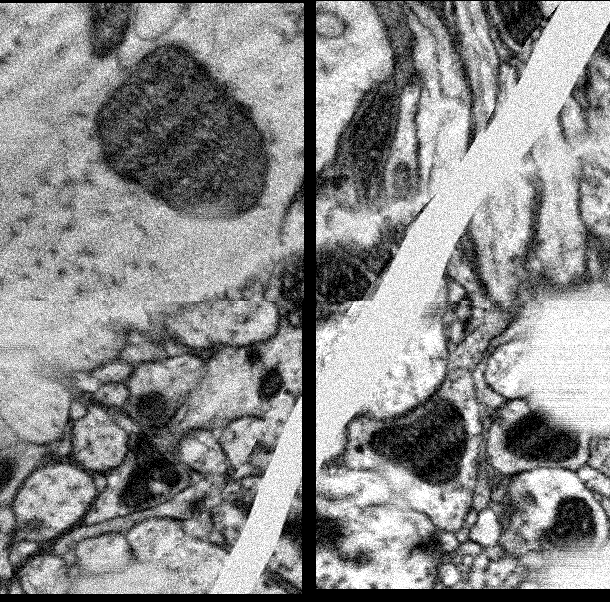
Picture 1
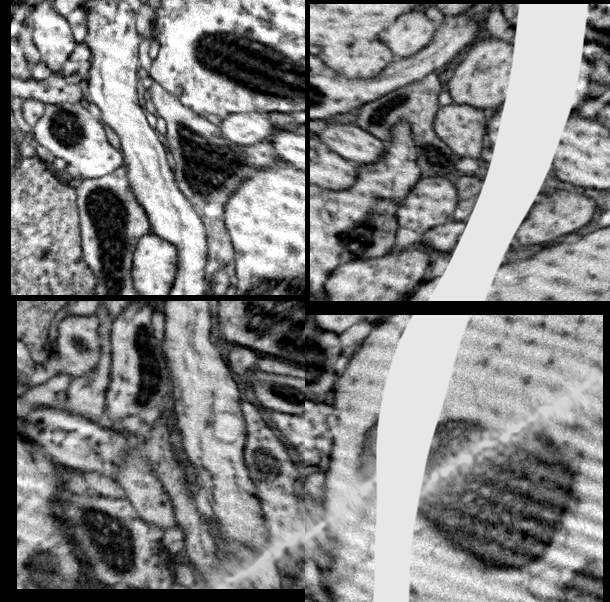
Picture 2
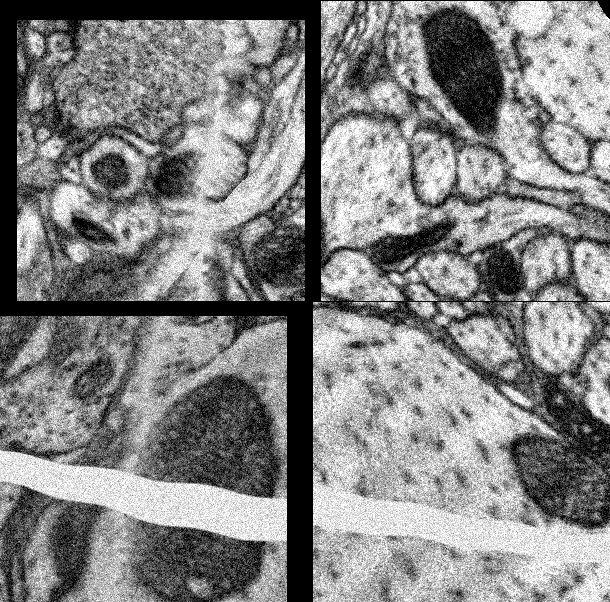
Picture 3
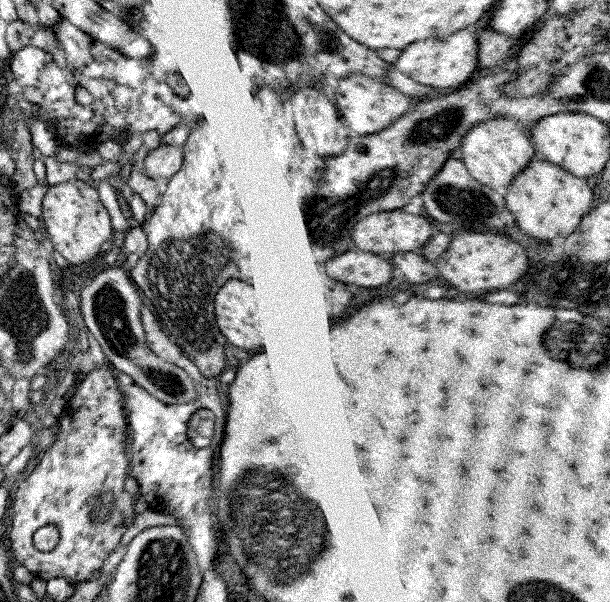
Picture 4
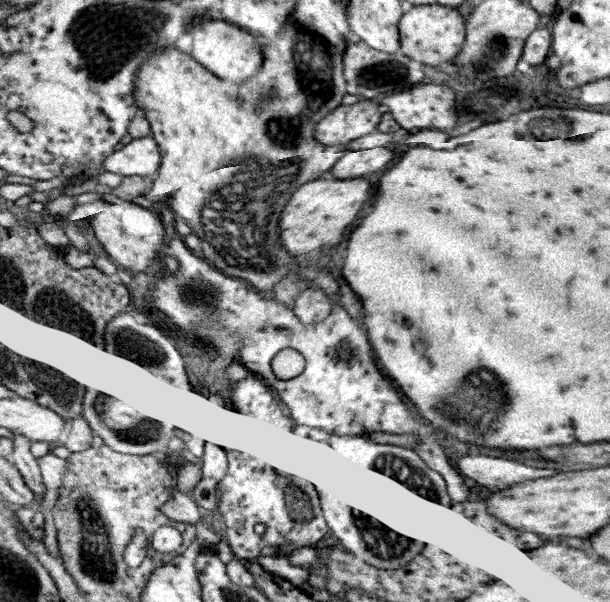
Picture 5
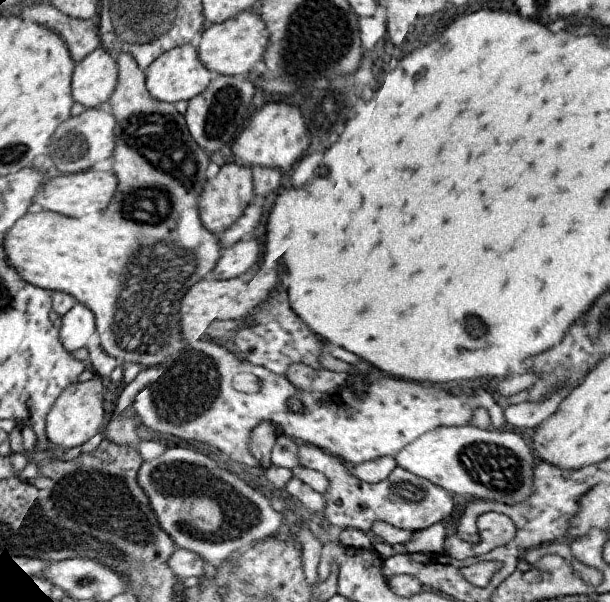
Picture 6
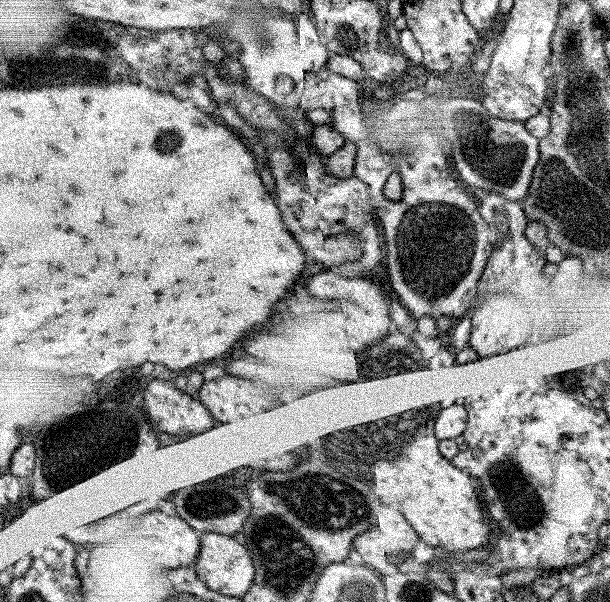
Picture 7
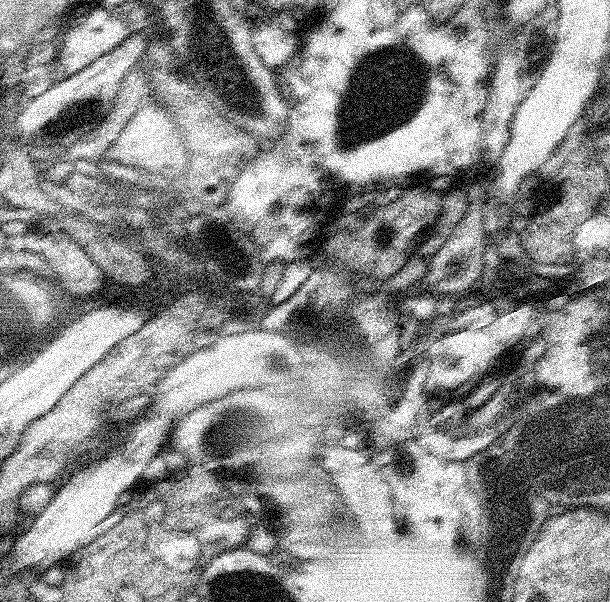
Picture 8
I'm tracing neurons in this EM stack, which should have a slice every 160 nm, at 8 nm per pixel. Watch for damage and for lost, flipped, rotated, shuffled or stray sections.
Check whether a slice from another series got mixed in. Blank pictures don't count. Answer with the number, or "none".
8

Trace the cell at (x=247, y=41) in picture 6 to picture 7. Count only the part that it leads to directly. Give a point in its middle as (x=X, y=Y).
(x=163, y=540)

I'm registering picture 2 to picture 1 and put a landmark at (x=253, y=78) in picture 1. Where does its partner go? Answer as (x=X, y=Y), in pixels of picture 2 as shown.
(x=441, y=547)

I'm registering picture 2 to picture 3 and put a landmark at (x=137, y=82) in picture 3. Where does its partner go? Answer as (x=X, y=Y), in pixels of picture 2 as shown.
(x=25, y=269)

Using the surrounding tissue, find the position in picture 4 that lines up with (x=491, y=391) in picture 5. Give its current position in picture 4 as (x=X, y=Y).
(x=298, y=518)

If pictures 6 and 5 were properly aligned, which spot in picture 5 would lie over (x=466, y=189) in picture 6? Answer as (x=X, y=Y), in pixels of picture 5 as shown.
(x=555, y=246)

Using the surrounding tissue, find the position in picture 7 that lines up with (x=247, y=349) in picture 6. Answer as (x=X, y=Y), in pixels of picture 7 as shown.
(x=356, y=230)

